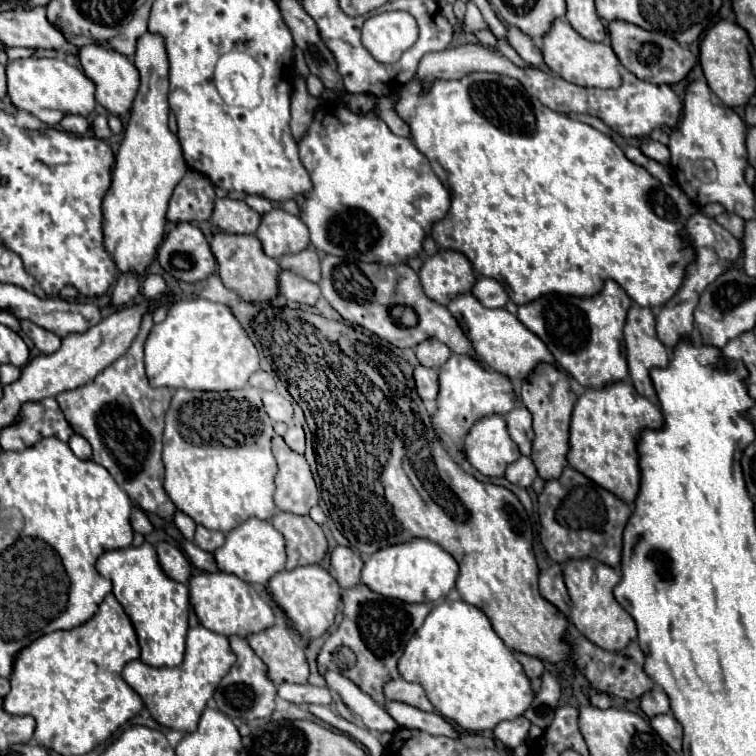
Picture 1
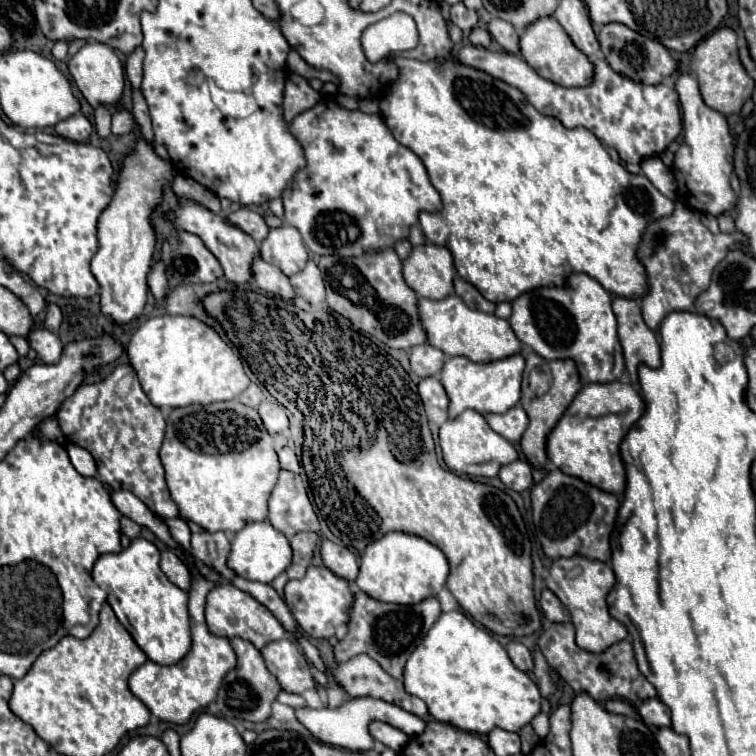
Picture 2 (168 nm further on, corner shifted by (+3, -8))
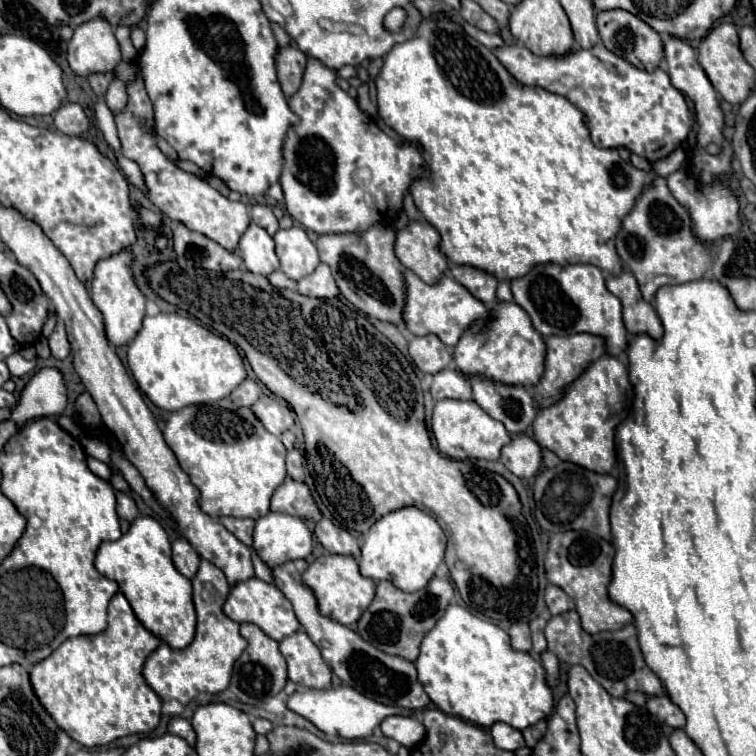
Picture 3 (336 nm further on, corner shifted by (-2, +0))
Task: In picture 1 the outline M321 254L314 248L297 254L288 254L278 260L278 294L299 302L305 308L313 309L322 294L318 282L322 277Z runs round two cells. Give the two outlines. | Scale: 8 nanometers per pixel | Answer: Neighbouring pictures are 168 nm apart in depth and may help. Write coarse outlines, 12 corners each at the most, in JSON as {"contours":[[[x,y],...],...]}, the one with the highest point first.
{"contours":[[[308,248],[281,257],[282,270],[291,270],[309,282],[322,277],[321,254]],[[291,270],[278,271],[278,294],[313,309],[318,283]]]}

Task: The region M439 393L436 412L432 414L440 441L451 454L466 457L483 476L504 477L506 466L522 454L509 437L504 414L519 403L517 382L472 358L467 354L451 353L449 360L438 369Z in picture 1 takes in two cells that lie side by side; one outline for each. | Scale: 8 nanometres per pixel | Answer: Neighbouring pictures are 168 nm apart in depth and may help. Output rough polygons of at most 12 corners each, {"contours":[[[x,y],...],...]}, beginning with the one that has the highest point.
{"contours":[[[471,355],[438,369],[432,422],[451,454],[478,418],[519,403],[517,382]],[[485,415],[462,441],[483,476],[504,477],[522,454],[503,416]]]}

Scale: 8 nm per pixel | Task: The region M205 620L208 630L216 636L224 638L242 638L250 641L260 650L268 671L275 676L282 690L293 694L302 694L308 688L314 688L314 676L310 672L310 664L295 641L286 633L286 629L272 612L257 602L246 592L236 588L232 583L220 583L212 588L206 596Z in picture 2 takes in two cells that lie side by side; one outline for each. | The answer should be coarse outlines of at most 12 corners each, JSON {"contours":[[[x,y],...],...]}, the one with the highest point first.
{"contours":[[[232,583],[208,592],[212,634],[258,650],[288,636],[266,606]],[[291,637],[260,649],[282,690],[302,694],[314,676]]]}

